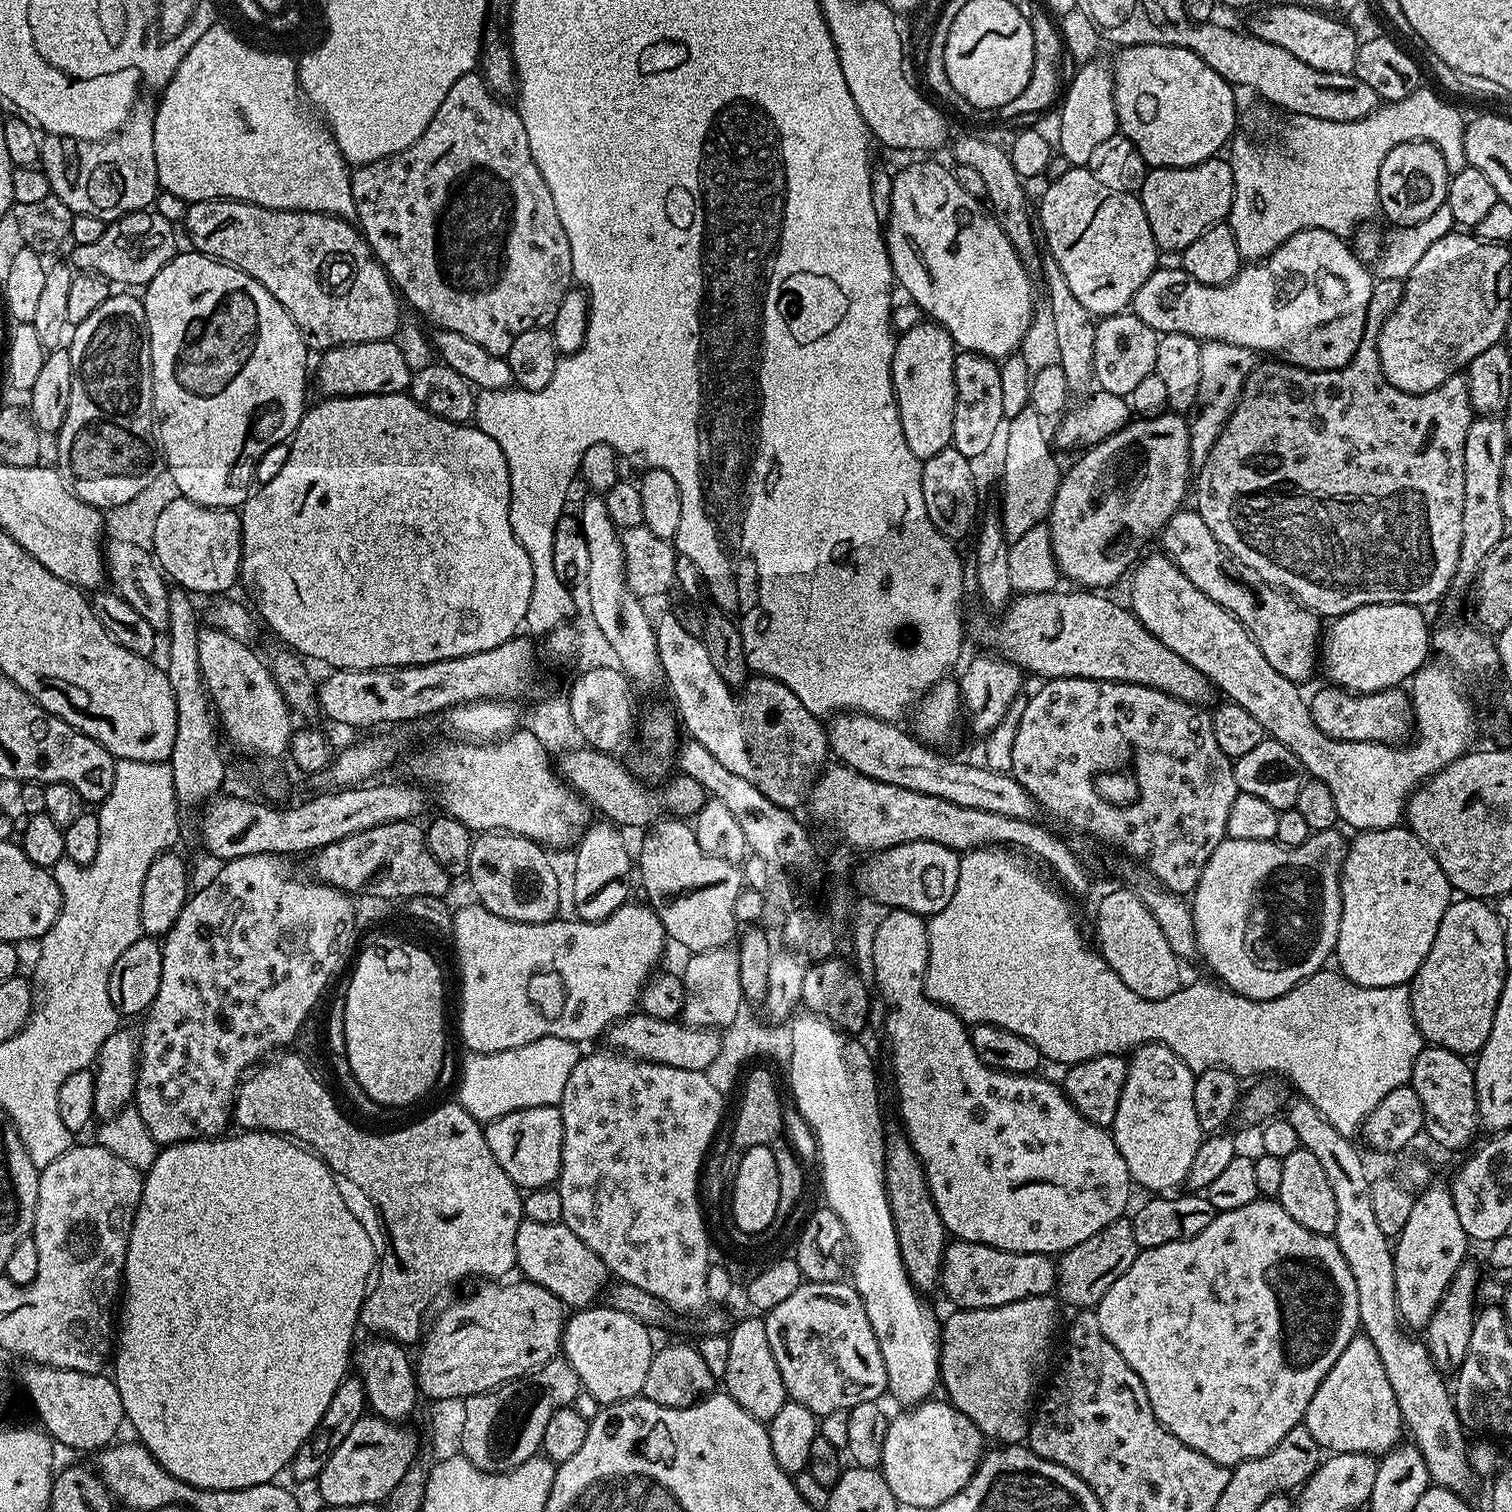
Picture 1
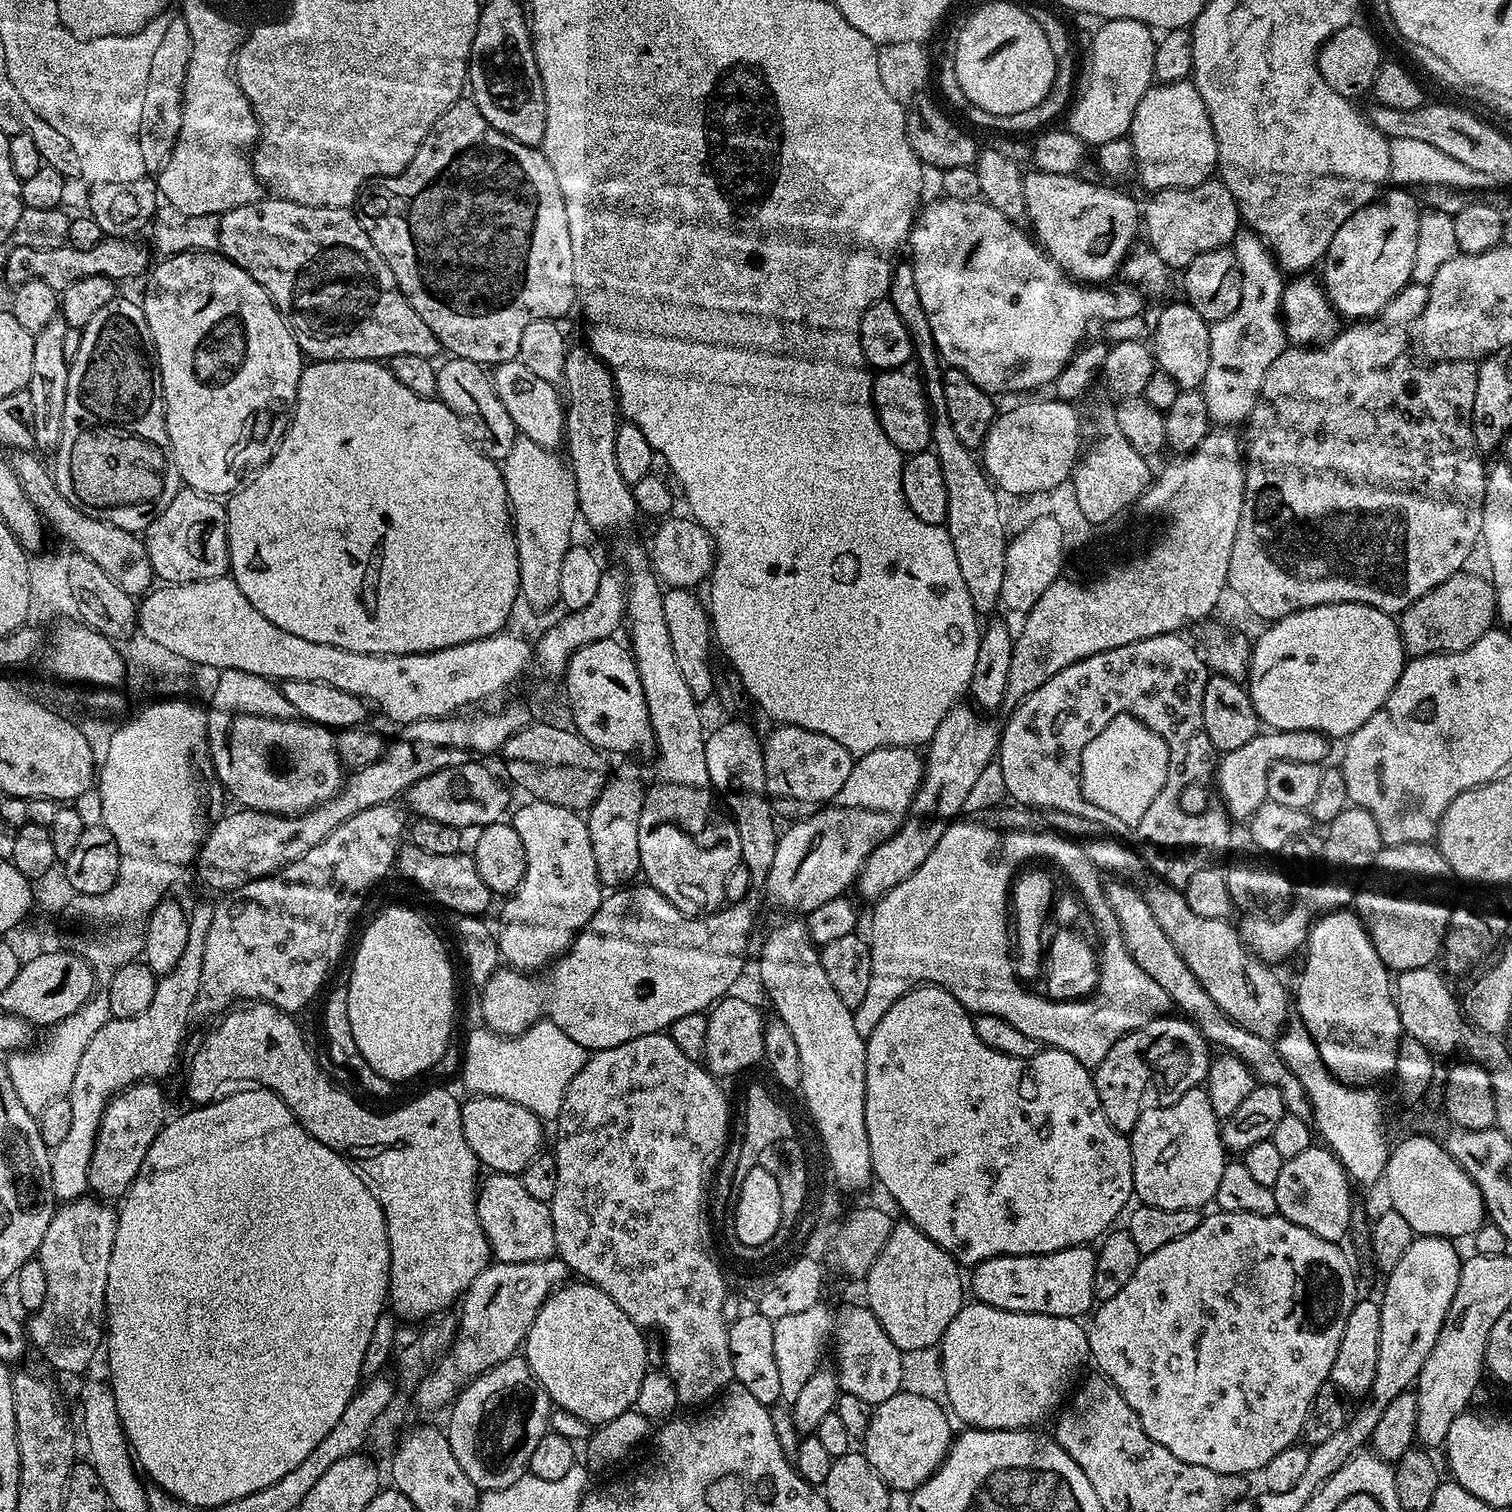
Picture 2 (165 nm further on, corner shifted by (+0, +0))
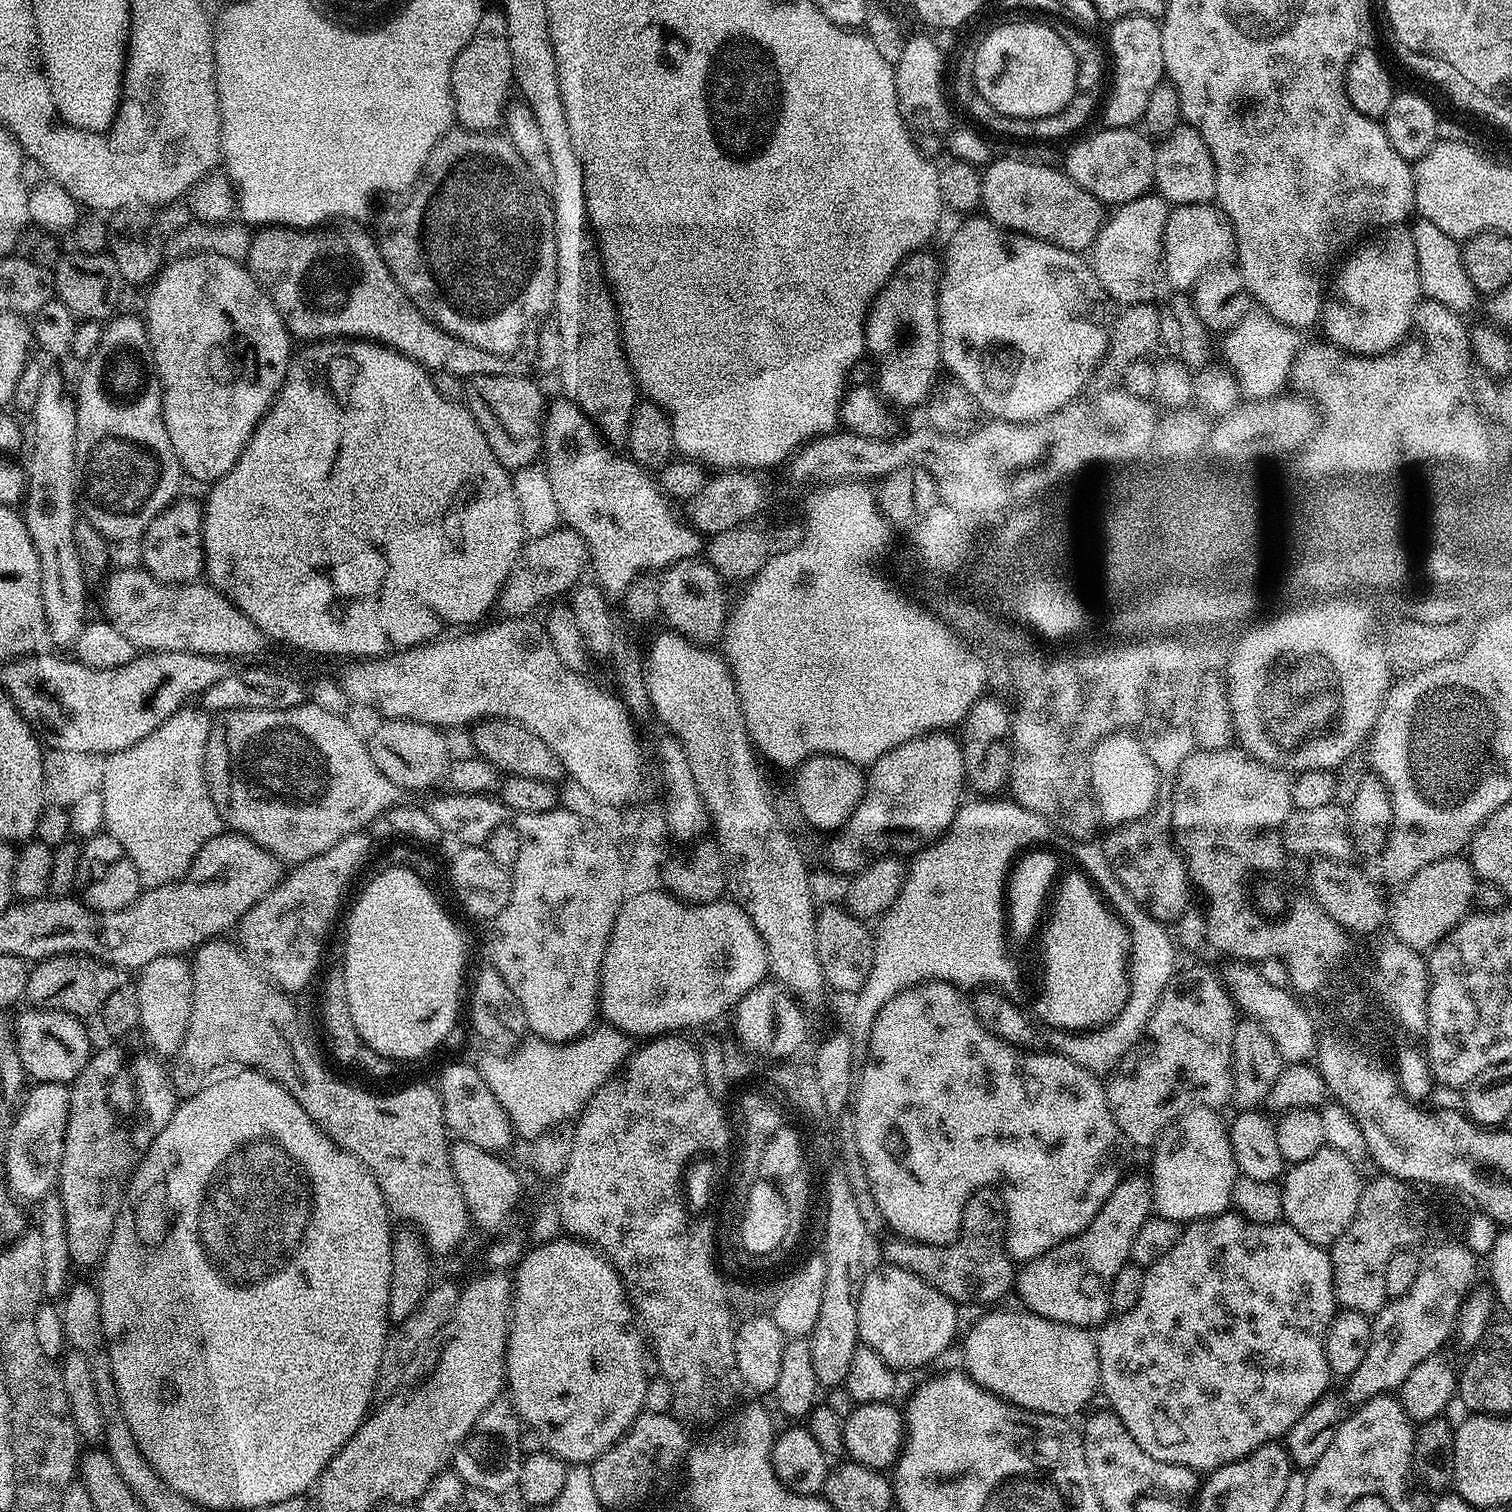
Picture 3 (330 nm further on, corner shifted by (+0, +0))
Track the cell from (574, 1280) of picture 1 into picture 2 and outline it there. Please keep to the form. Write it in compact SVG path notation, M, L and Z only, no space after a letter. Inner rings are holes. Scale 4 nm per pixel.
M497 1172L487 1177L489 1180L479 1185L476 1193L476 1209L482 1230L488 1239L491 1255L501 1264L517 1264L518 1262L534 1262L535 1260L551 1260L556 1256L554 1242L554 1222L552 1209L545 1201L533 1198L526 1186L522 1186L519 1175L511 1176L505 1172Z

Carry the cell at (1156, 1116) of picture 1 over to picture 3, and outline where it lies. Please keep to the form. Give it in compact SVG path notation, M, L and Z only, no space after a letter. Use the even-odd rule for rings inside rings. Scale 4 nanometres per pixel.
M1191 1108L1189 1112L1172 1121L1160 1135L1151 1149L1152 1206L1157 1216L1171 1220L1191 1222L1205 1220L1211 1216L1221 1216L1232 1208L1232 1191L1237 1178L1236 1163L1230 1146L1230 1138L1225 1121L1220 1121L1221 1113L1210 1108Z

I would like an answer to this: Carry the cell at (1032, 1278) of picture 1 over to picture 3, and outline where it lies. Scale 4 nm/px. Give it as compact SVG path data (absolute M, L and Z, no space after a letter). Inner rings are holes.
M1125 1175L1084 1232L1054 1246L1054 1250L1036 1260L1027 1261L1017 1271L1014 1292L1020 1295L1024 1303L1021 1305L1027 1311L1059 1324L1089 1330L1109 1319L1110 1286L1114 1278L1118 1278L1118 1270L1129 1263L1134 1234L1138 1234L1142 1222L1146 1222L1154 1212L1149 1177L1132 1175Z

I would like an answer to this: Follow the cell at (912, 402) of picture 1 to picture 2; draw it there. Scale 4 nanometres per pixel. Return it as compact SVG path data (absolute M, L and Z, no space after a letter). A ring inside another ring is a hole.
M915 367L877 371L872 382L872 401L886 438L890 438L900 452L911 454L929 451L932 443L932 413L928 411L924 381Z

